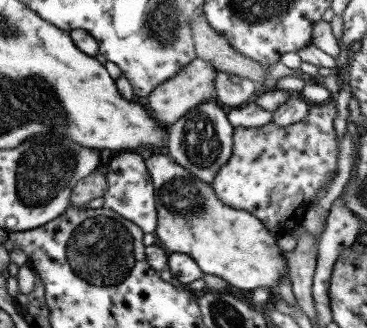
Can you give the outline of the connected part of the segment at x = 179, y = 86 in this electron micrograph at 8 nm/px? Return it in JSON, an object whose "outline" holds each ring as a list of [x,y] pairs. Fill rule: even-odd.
{"outline":[[[197,56],[190,64],[184,66],[178,74],[174,74],[170,80],[156,86],[149,96],[143,99],[143,103],[152,110],[151,114],[159,122],[168,126],[180,123],[188,110],[200,106],[202,102],[216,99],[216,87],[214,87],[216,70],[217,68],[212,63],[208,63]]]}

